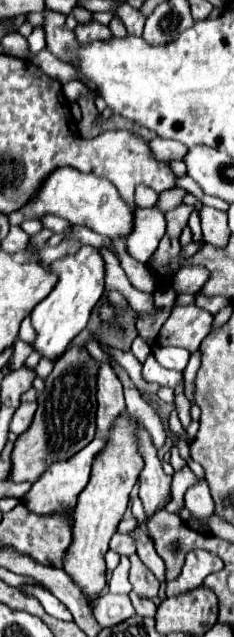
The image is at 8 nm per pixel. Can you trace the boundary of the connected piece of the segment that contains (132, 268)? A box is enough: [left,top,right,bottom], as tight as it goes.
[114,238,156,294]

